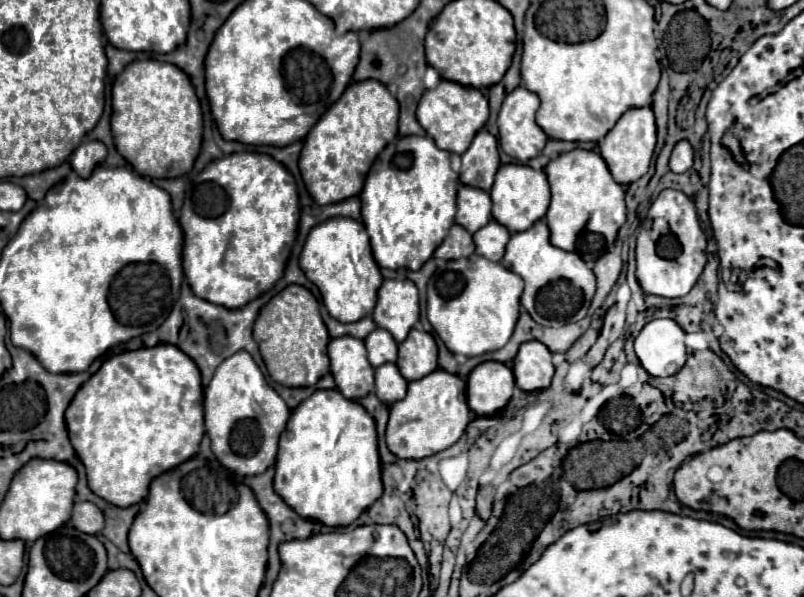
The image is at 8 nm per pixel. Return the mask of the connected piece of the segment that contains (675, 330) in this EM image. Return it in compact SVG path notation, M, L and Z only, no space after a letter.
M651 320L643 326L639 336L635 338L635 352L641 362L641 366L651 374L651 376L673 376L679 372L687 360L685 354L685 332L675 320Z

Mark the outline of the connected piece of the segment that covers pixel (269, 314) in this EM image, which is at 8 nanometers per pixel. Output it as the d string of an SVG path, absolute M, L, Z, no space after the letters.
M299 284L287 286L261 308L253 328L253 338L259 344L269 376L283 386L313 386L329 372L329 332L321 320L319 302L307 288Z

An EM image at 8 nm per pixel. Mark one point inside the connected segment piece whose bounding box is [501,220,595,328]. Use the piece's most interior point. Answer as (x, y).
(559, 286)

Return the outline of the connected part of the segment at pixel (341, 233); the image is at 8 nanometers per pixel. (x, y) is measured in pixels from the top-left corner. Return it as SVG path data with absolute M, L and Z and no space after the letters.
M331 218L315 226L301 252L301 270L319 288L327 312L339 322L357 322L371 314L377 302L377 290L383 282L373 258L367 230L353 218Z

